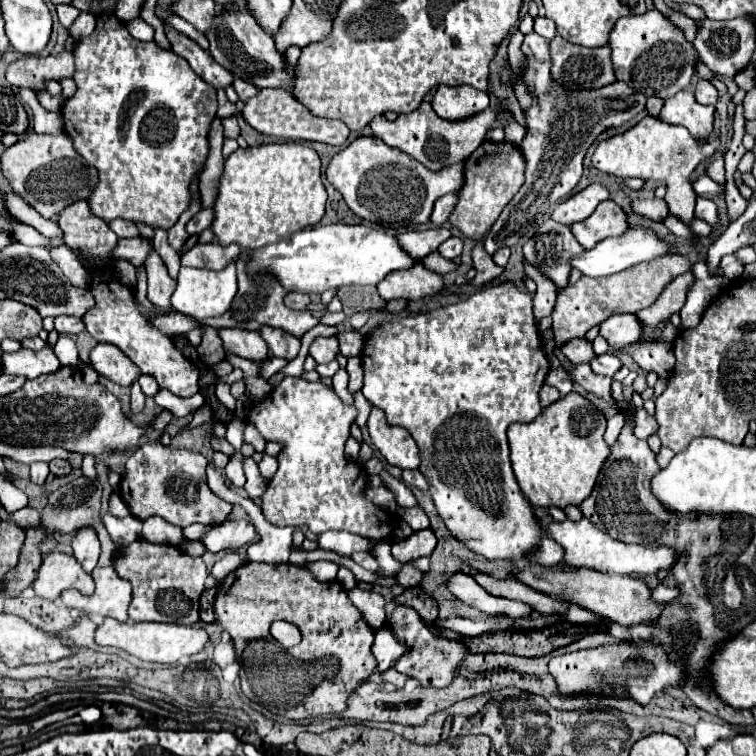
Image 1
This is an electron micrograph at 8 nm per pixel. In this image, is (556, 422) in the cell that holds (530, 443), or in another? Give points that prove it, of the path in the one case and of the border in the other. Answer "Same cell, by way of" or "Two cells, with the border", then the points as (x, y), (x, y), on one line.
Same cell, by way of (530, 442)

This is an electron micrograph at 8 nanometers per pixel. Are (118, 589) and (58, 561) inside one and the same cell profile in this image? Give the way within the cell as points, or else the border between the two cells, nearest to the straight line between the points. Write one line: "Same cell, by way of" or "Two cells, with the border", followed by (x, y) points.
Two cells, with the border (60, 596), (63, 591), (66, 591), (70, 588), (78, 589), (83, 595), (93, 594), (95, 590), (95, 582), (92, 578), (91, 573)

